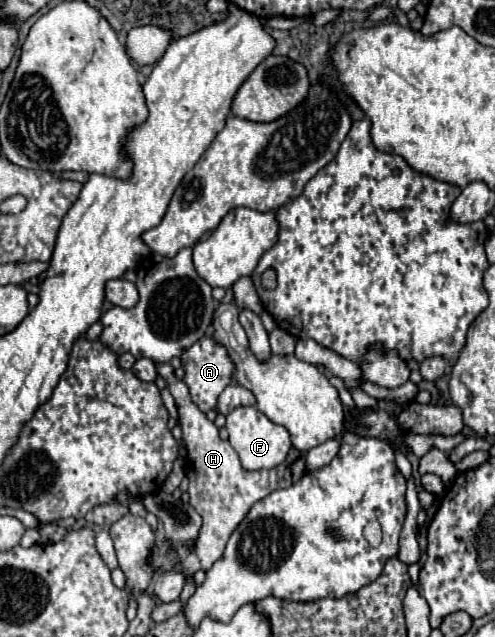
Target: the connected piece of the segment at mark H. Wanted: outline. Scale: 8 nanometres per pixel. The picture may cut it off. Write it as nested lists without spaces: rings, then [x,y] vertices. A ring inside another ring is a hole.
[[[155,363],[157,373],[167,381],[177,409],[179,409],[179,419],[181,419],[181,429],[183,429],[183,439],[187,445],[187,461],[185,461],[185,471],[189,477],[189,497],[191,505],[195,511],[203,517],[203,527],[201,535],[197,541],[195,551],[185,559],[185,573],[191,577],[197,569],[207,571],[221,555],[227,545],[229,535],[235,531],[235,527],[243,521],[247,511],[251,509],[253,503],[263,499],[275,489],[289,487],[295,481],[299,481],[305,475],[305,453],[299,449],[291,449],[287,455],[287,465],[279,465],[273,469],[261,469],[261,471],[247,471],[241,467],[239,457],[235,449],[229,445],[229,441],[221,439],[219,429],[193,405],[189,399],[189,389],[187,385],[173,375],[173,367],[169,363]]]

